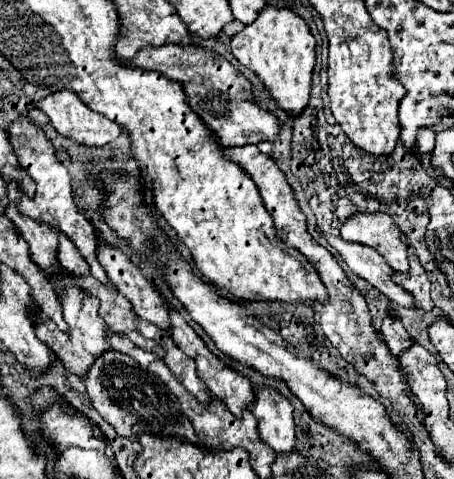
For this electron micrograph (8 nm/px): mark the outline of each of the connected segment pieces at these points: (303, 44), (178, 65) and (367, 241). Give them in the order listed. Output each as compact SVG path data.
M266 4L260 10L256 22L244 26L242 32L234 34L230 40L232 54L250 70L254 70L260 80L270 90L272 98L288 110L292 116L300 114L308 104L310 84L312 84L312 70L316 62L314 54L314 36L310 34L308 24L288 8L278 8Z
M164 44L164 46L156 46L156 48L146 46L136 54L136 58L132 62L126 62L126 64L146 68L146 70L156 70L170 80L182 82L182 86L186 90L186 96L188 96L188 104L206 122L206 126L212 132L216 132L216 138L224 146L248 146L248 144L260 144L264 140L272 142L282 130L280 120L270 110L264 110L254 102L250 80L244 74L238 74L236 68L224 56L220 56L212 50L206 50L202 46L180 46L180 44Z
M356 212L344 222L340 236L348 242L372 246L396 272L408 270L408 252L402 242L402 232L388 214Z

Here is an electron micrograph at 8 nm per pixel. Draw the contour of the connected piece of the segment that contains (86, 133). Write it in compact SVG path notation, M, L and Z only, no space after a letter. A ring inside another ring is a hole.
M62 90L62 92L54 92L54 94L46 96L44 100L38 102L38 108L40 108L44 114L48 114L48 118L50 118L50 122L52 122L52 126L56 128L58 134L62 134L62 136L66 136L66 138L70 138L70 140L74 140L74 142L78 142L78 144L82 144L82 146L104 146L104 144L110 144L110 142L114 142L114 140L120 136L120 132L122 132L122 128L120 128L116 122L108 120L106 116L100 116L100 114L92 112L78 96L76 96L74 92L70 92L70 90Z

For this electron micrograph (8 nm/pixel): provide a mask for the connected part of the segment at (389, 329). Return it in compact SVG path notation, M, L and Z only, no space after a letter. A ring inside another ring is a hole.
M388 310L384 320L382 320L382 328L380 328L388 348L392 350L392 354L400 354L402 350L406 350L412 340L410 340L410 334L406 332L404 324L400 322L400 318L392 318L392 312Z

